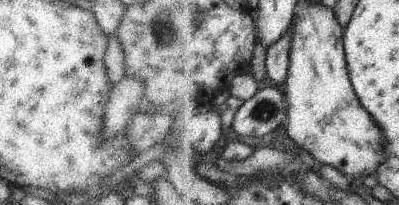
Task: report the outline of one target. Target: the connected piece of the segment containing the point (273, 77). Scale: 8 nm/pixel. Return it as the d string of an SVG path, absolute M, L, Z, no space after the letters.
M294 24L290 26L290 32L284 34L281 42L270 46L267 54L267 80L265 83L276 84L284 87L290 74L290 54L292 54L292 42L294 42Z

